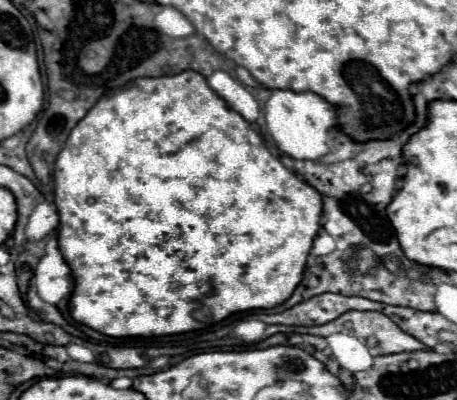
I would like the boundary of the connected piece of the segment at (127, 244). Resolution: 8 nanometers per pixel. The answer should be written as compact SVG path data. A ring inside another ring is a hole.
M182 71L178 75L142 77L130 81L126 87L108 91L98 103L78 121L70 131L64 149L54 161L54 205L58 207L58 249L64 255L72 277L74 291L70 297L70 315L108 337L162 337L206 329L220 323L232 313L250 309L272 309L284 303L296 285L302 281L306 257L312 241L320 231L322 197L302 181L294 171L288 171L262 143L262 137L252 125L238 115L228 103L218 97L196 71Z

